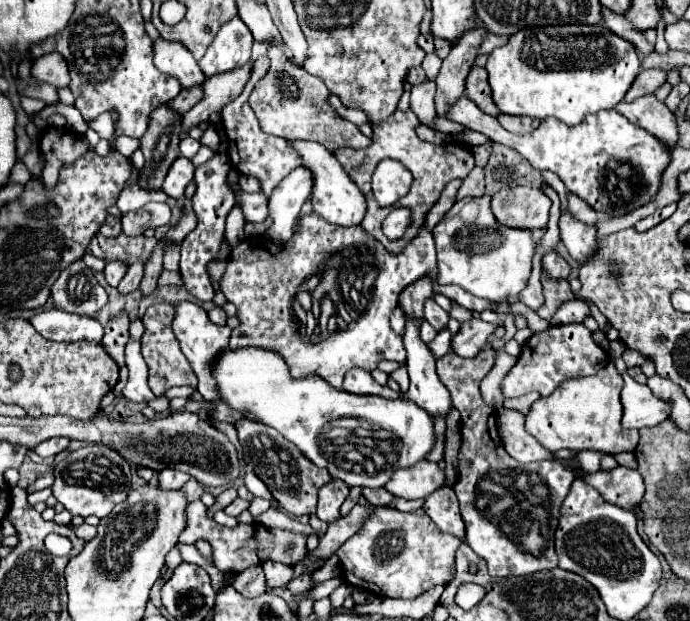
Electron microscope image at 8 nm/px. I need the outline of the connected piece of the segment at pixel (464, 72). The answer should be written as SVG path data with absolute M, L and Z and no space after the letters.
M475 29L475 33L467 33L467 37L461 37L457 45L453 45L449 57L443 61L443 67L435 79L437 83L435 107L441 117L449 109L449 105L463 95L465 79L469 75L469 69L475 63L483 33L485 29Z

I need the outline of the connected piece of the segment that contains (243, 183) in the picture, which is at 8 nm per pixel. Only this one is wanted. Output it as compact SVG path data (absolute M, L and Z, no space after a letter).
M241 175L239 179L241 190L247 193L261 193L261 184L259 180L253 177L247 177L245 175Z

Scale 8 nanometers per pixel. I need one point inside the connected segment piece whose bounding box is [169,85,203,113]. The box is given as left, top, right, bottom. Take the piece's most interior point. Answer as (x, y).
(187, 98)

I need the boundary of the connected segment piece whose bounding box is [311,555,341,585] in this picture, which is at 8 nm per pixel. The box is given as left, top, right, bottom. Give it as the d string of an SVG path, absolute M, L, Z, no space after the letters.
M337 555L329 557L325 561L325 565L311 575L311 581L313 581L313 585L319 585L319 583L323 583L323 581L335 577L335 575L341 575L341 567L339 567L339 557Z

